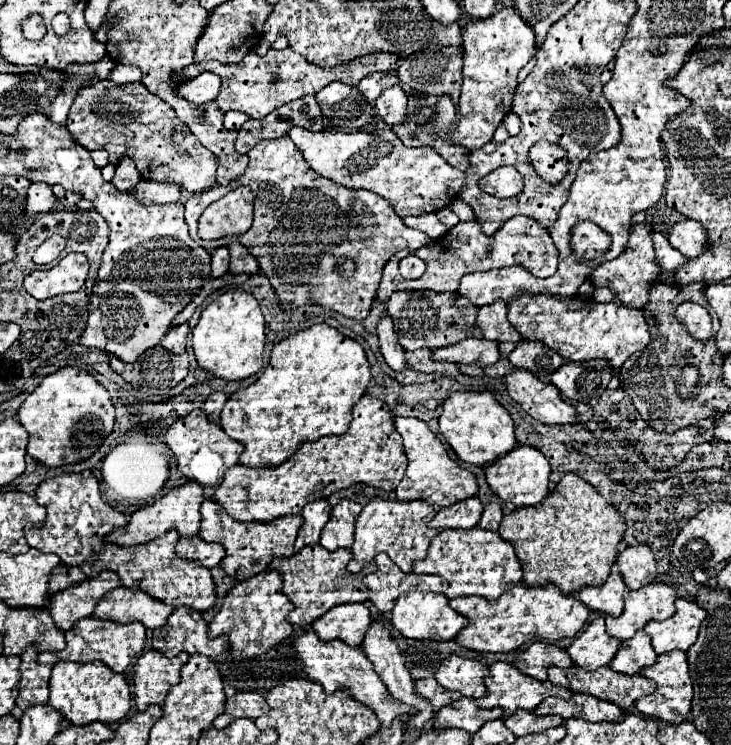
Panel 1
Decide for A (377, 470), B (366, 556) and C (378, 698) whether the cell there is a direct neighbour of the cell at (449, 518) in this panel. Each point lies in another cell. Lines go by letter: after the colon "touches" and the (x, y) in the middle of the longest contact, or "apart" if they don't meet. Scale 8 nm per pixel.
A: apart
B: touches (431, 520)
C: apart

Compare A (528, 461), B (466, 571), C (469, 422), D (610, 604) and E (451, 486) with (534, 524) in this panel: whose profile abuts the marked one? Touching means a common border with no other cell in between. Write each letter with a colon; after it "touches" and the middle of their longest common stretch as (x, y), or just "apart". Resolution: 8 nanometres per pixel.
A: touches (535, 504)
B: touches (515, 552)
C: apart
D: touches (593, 586)
E: apart

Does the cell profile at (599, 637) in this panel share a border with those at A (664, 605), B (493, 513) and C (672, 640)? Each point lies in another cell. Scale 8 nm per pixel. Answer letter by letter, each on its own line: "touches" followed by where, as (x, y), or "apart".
A: touches (607, 632)
B: apart
C: apart

